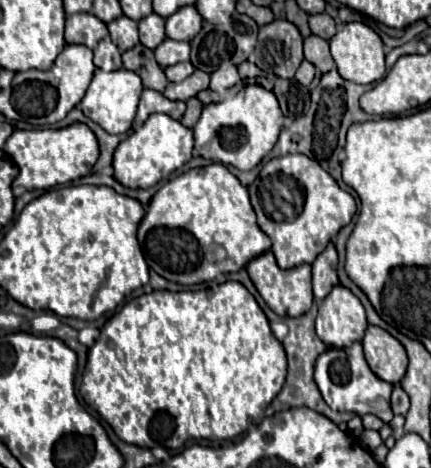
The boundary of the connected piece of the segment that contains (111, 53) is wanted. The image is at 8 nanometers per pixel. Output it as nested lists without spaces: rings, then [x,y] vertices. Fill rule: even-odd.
[[[101,40],[95,46],[95,66],[101,70],[119,70],[121,68],[121,52],[111,40]]]

